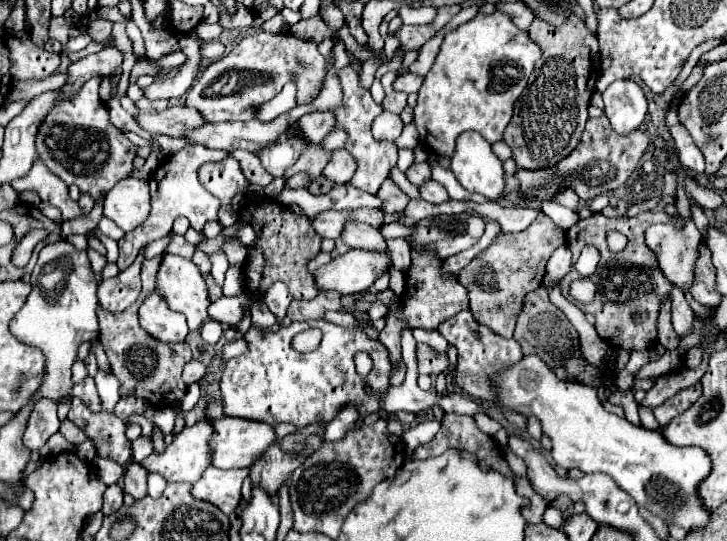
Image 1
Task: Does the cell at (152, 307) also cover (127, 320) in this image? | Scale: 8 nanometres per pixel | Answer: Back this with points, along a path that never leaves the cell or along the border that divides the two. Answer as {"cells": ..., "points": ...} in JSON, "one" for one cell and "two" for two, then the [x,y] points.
{"cells":"two","points":[[155,289],[140,305],[138,311],[140,325],[151,336],[158,338],[161,342],[179,343],[185,341]]}

